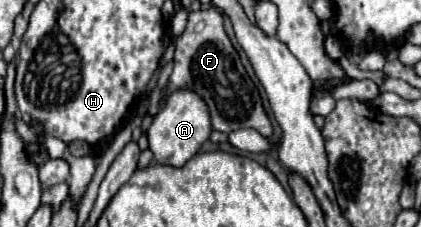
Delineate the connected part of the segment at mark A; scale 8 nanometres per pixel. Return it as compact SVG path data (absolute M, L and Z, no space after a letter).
M178 88L166 98L164 108L158 112L152 126L148 128L148 142L156 162L170 166L184 166L208 140L210 132L212 126L210 126L208 108L204 108L204 100L200 100L200 96L196 96L196 92L188 88Z

